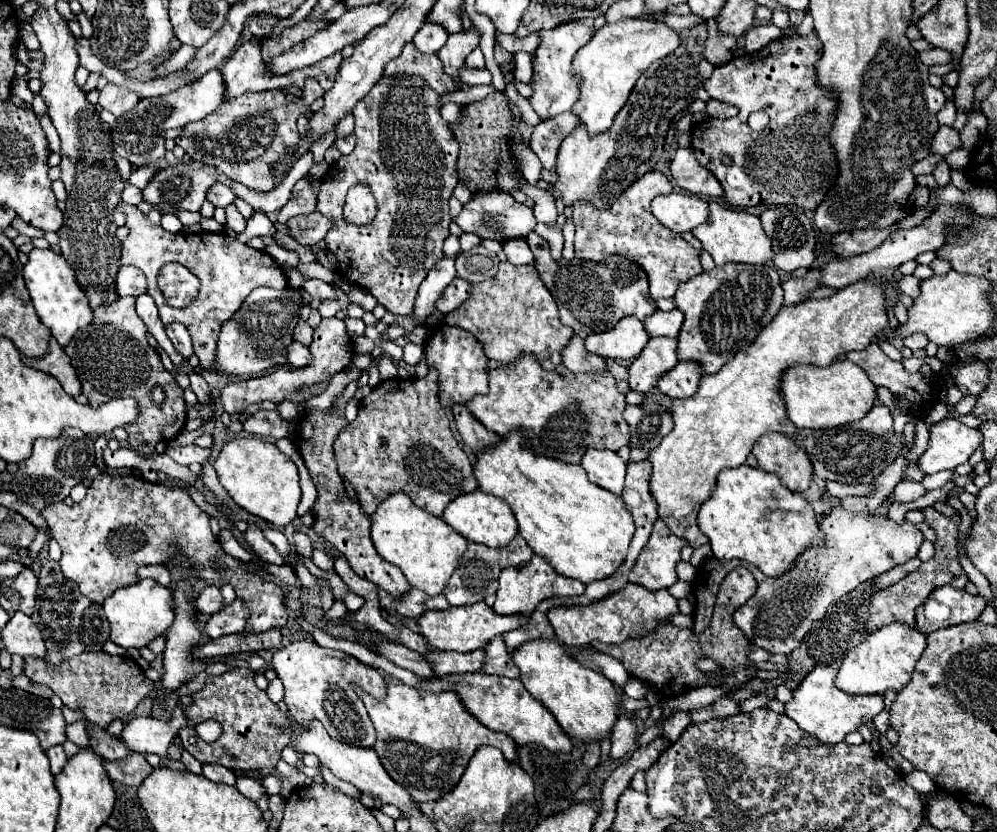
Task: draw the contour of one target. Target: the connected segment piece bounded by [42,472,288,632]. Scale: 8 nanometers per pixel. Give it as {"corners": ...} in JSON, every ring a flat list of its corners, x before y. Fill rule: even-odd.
{"corners":[[100,472,82,502,74,506,66,506,64,502,50,504,42,516,48,522,52,538,62,548,60,568,64,576,74,580,80,592,96,604,102,604,118,588,134,584,138,580,138,568,160,562,170,564,168,556,182,552,208,584,220,588,228,582,234,586,236,594,250,608,246,632,264,632,274,626,282,628,288,620,282,588,250,574,248,568,240,566,236,558,220,548,210,528,210,516,200,510,184,486,168,488,138,476,120,478]]}

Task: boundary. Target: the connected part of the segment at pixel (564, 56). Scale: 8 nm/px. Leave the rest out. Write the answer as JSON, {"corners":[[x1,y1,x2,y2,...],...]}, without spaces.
{"corners":[[584,18,582,22,566,22,552,30,540,30,538,36,540,36,540,44,538,50,534,52,536,72,530,80,530,86,534,90,530,104,542,120,548,120,560,112,570,110,578,100,578,78,574,78,572,60,574,54,594,36,594,18]]}

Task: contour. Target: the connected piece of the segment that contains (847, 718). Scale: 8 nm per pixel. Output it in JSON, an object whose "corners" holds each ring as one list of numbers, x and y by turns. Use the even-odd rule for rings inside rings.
{"corners":[[816,666,802,684,794,690,794,700,786,704,786,714,808,734,814,734,820,742,838,744,850,732,858,732,860,724,872,722,884,710,884,694,866,694,866,696,852,696,834,686,838,670,832,666]]}

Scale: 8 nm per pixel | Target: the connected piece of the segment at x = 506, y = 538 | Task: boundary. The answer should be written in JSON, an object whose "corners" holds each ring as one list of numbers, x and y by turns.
{"corners":[[482,490,458,496,454,502,450,502,446,506,446,510,442,514,442,520,448,526,452,526,458,534,462,534,468,542,486,544,486,546,492,546,492,548,506,546,518,532,516,518,514,518,510,506,504,500,500,500,496,496,490,496,490,494,482,492]]}

